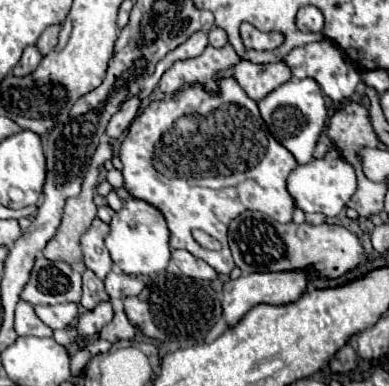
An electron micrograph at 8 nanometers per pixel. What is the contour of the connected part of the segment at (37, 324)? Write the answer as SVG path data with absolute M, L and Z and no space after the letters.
M18 301L16 307L16 333L22 337L52 337L50 327L38 319L34 307L26 301Z

